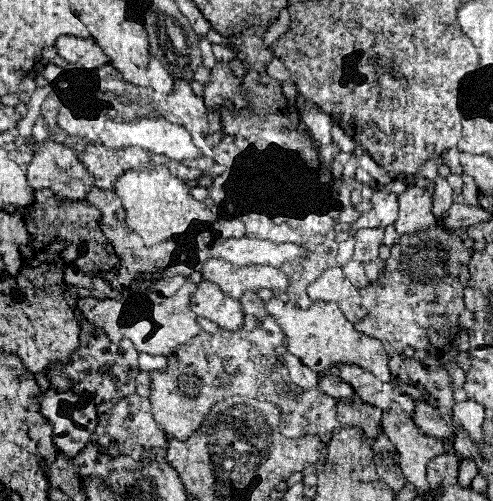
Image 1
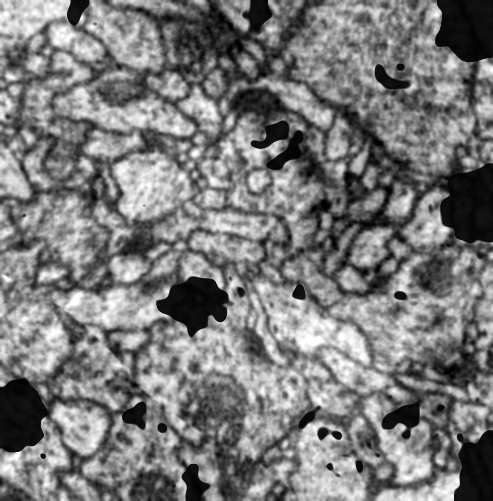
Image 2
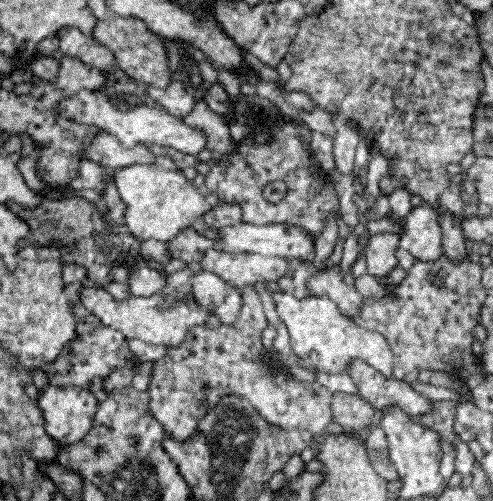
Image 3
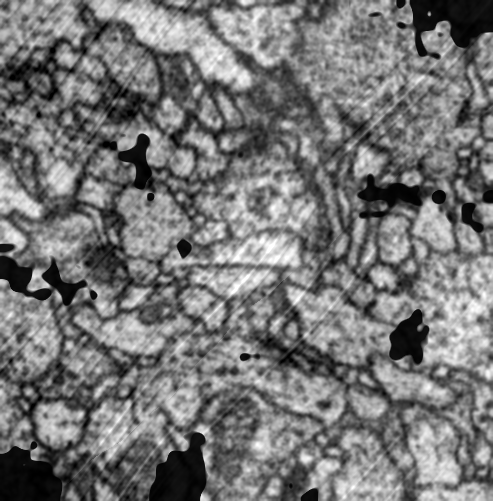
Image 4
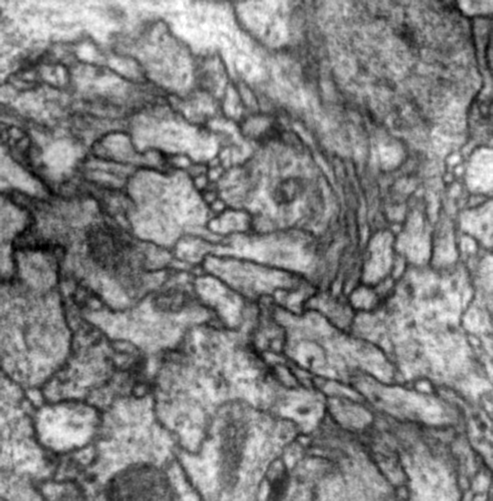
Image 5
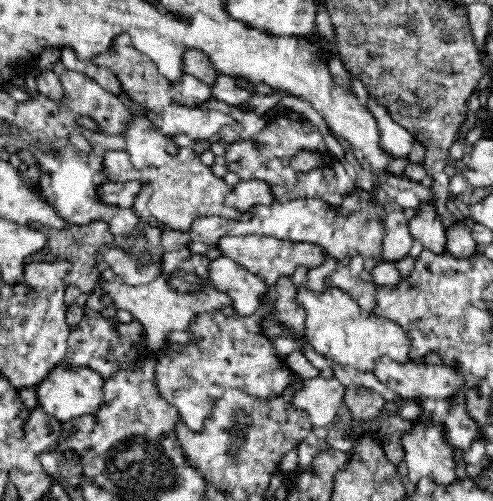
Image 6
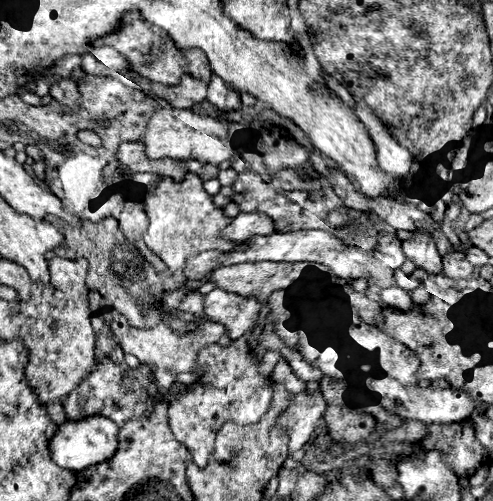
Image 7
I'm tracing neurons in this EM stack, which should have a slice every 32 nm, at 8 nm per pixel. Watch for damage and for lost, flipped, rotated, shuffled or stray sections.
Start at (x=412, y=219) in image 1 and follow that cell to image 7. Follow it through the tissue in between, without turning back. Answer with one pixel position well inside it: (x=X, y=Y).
(x=421, y=252)

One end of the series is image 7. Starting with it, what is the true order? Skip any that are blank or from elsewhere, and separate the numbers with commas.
7, 6, 5, 4, 3, 2, 1

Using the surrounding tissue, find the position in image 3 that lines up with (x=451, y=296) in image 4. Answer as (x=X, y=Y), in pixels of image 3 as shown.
(x=434, y=302)

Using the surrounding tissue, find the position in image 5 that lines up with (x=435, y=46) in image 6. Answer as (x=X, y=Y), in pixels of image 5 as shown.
(x=436, y=57)

